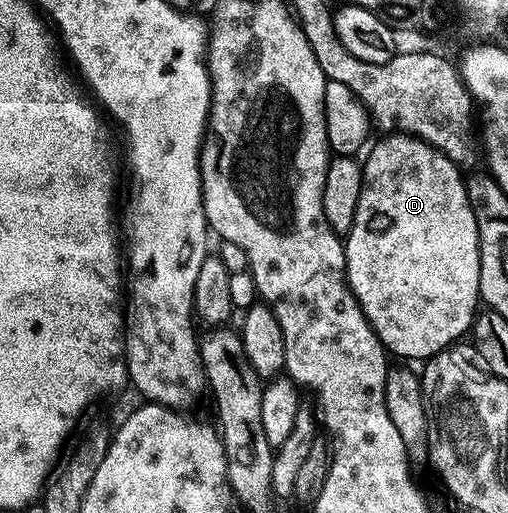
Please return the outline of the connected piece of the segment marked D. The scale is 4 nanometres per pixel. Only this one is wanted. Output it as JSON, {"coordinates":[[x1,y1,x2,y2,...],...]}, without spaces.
{"coordinates":[[390,132,374,147,369,147,370,155,362,162,362,191,360,200,356,204,356,216,352,220,352,228,345,235,346,248,346,281,350,283,350,290,354,299,360,304,370,327,376,332,391,355,399,354,402,358,419,358,425,360,433,358,447,346,455,345,462,333,469,331,474,325,476,311,480,306,478,285,480,284,480,252,478,251,478,229,476,216,472,212,472,204,468,200,468,192,464,181,463,171,453,162,447,154,440,153,435,146,430,146,420,138,403,132]]}

